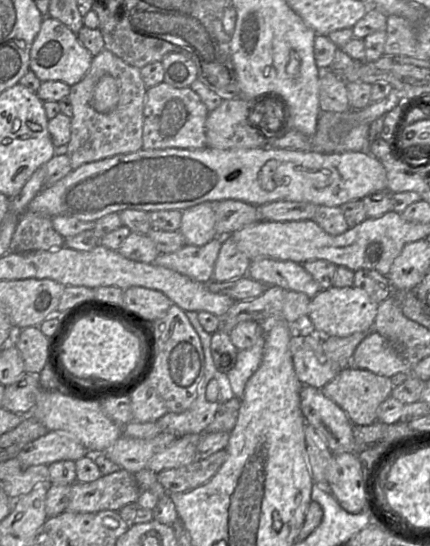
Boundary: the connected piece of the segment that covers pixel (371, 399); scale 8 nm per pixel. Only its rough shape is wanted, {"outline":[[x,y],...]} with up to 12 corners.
{"outline":[[342,369],[321,391],[354,426],[377,421],[390,378]]}

